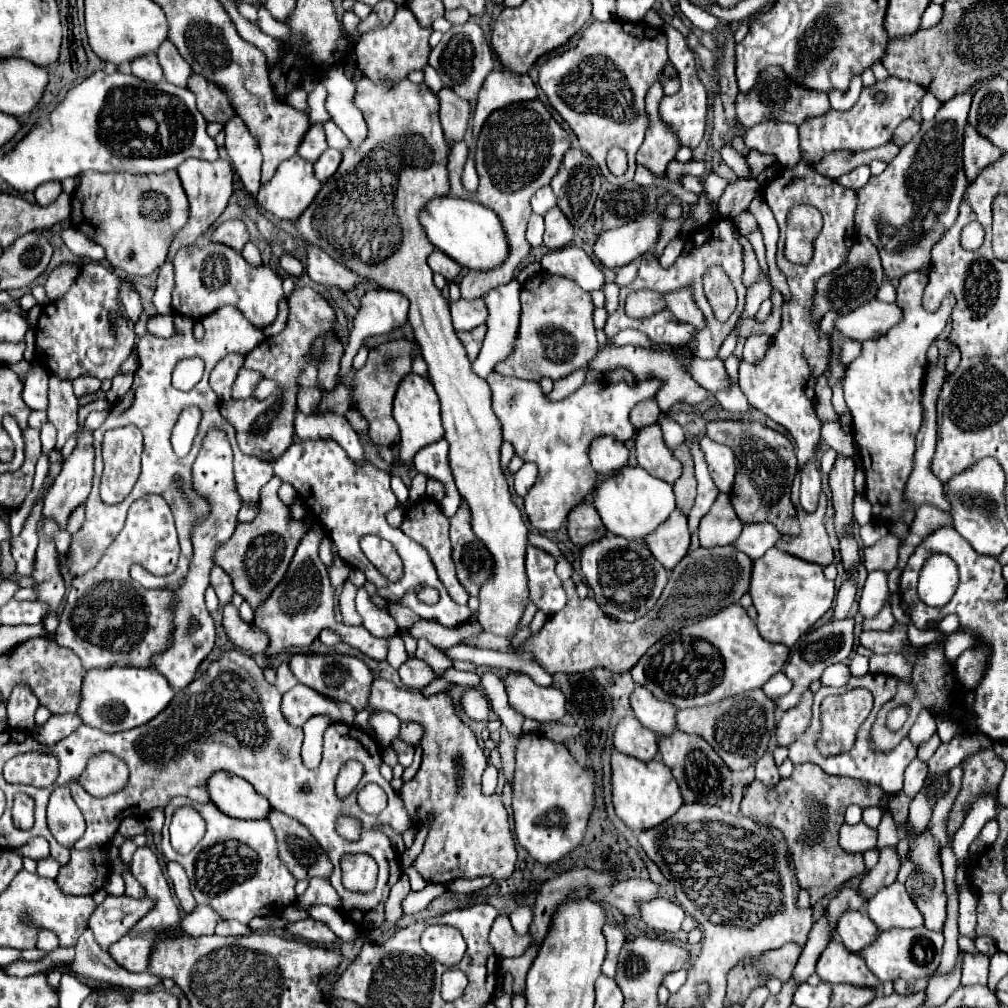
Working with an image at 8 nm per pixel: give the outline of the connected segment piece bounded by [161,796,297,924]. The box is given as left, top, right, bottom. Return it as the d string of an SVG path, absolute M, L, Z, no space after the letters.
M177 796L165 806L165 828L161 848L167 860L175 860L185 868L191 880L191 892L199 906L213 908L223 920L237 920L247 924L255 916L279 914L283 912L283 908L287 908L297 900L295 894L297 880L279 860L277 838L269 820L237 820L217 810L215 804L193 802L197 812L201 812L201 816L207 822L207 834L189 856L181 856L173 852L167 840L169 838L167 816L171 816L175 808L183 804L185 804L183 796Z

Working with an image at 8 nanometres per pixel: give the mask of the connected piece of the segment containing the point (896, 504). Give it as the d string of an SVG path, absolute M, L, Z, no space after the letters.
M909 272L909 276L903 276L897 288L897 306L903 312L903 318L897 326L893 326L889 332L875 340L861 342L861 354L857 360L847 366L845 376L845 402L853 414L853 438L859 450L861 466L865 472L865 496L873 506L873 516L891 522L891 520L905 520L907 524L913 522L915 510L907 502L903 502L903 492L907 478L913 470L913 452L915 452L915 436L921 428L923 420L923 406L921 406L921 392L923 392L923 380L927 374L927 350L933 344L935 338L941 336L945 330L949 316L955 306L955 298L949 294L941 308L937 312L927 312L921 306L923 290L927 284L927 276L921 272Z

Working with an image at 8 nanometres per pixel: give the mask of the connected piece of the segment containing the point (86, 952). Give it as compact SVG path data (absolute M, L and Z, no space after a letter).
M87 928L85 934L79 938L75 946L75 962L69 966L73 974L85 980L95 980L95 982L105 982L109 986L123 986L131 990L143 990L143 988L153 988L155 984L161 982L157 976L149 976L147 972L143 974L131 974L95 942L93 932Z

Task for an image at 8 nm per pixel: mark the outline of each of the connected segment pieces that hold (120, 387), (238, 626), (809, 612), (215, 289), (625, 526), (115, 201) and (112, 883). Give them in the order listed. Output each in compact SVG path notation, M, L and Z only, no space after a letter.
M119 374L119 376L115 376L115 378L113 378L113 386L111 386L111 390L107 392L107 400L109 400L111 404L119 402L119 400L129 392L131 384L133 384L133 374Z
M231 602L223 606L223 628L229 642L235 648L243 649L252 656L262 653L263 647L269 644L267 634L261 632L259 628L245 624L239 616L239 608L233 606Z
M771 548L753 564L749 594L753 598L753 606L759 612L759 634L767 642L779 642L791 648L799 640L799 636L813 628L815 622L833 606L835 584L823 576L821 566Z
M207 242L203 246L193 244L189 248L181 248L181 252L177 252L173 264L175 264L175 290L173 290L171 308L175 310L175 314L181 314L181 316L187 316L193 320L201 320L201 318L209 316L209 312L215 312L217 308L221 308L225 304L233 304L235 308L239 308L243 312L243 316L247 320L257 324L257 328L265 328L275 320L277 304L283 298L283 290L281 290L283 278L269 266L263 266L263 264L251 266L245 262L245 258L239 252L233 252L229 246L213 244L213 242Z
M625 466L615 476L605 478L595 494L593 506L597 508L601 520L605 522L609 534L627 538L627 540L641 540L651 534L659 524L663 524L669 514L675 510L675 494L673 486L661 478L651 476L639 466Z
M85 172L79 176L79 184L71 194L71 216L69 216L71 226L83 232L89 240L103 246L107 262L129 276L149 276L157 268L161 268L173 236L177 234L177 230L185 226L187 218L189 218L189 202L181 186L181 180L175 172L141 174L141 176L129 172L109 172L109 174Z
M115 870L109 874L107 884L105 884L103 888L105 888L105 892L107 892L107 894L113 894L113 896L121 896L121 894L125 892L123 878L121 878L121 876L117 876L117 872L115 872Z

